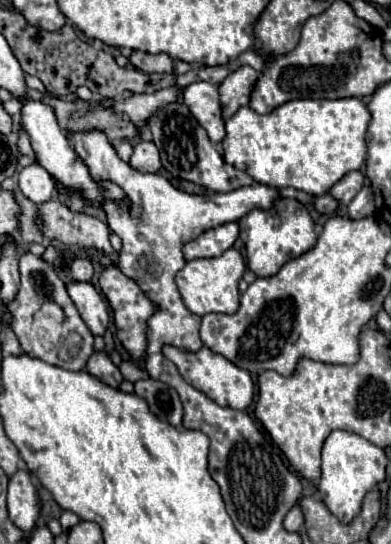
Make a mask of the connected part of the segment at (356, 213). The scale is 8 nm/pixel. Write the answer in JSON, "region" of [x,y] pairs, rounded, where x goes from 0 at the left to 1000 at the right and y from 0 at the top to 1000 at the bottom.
{"region":[[[928,342],[923,353],[903,364],[903,371],[887,379],[887,397],[898,404],[923,404],[949,397],[959,386],[959,371],[954,371],[954,353],[944,342]]]}

